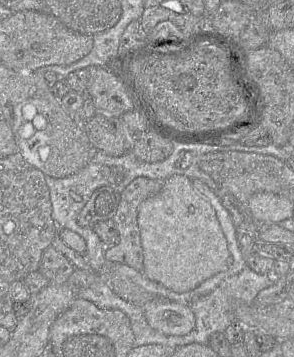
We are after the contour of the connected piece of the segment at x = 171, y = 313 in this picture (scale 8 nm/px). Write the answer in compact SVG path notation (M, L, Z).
M154 298L143 310L148 324L162 334L183 336L195 328L195 315L190 305Z

